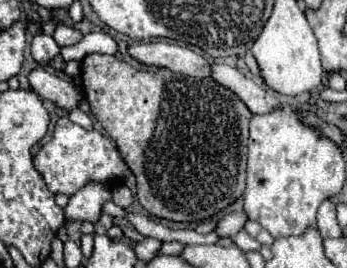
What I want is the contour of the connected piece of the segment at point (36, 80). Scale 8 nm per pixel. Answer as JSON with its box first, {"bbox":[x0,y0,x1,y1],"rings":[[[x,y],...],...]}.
{"bbox":[29,66,79,110],"rings":[[[39,66],[29,76],[31,88],[45,100],[51,100],[63,110],[73,110],[79,106],[79,86],[69,80],[61,80],[55,73]]]}

